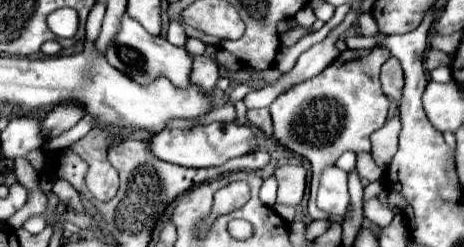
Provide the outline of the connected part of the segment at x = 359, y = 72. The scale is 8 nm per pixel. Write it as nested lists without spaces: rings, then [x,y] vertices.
[[[383,46],[371,50],[343,50],[319,76],[295,84],[271,104],[275,140],[291,152],[303,156],[311,164],[311,194],[307,214],[311,220],[321,220],[323,212],[315,206],[315,190],[319,174],[325,166],[351,150],[355,154],[371,152],[369,136],[387,122],[389,100],[381,90],[379,68],[391,52]]]

